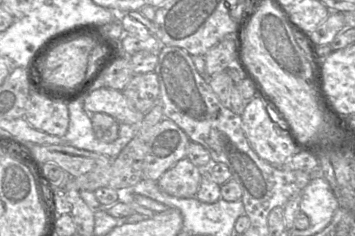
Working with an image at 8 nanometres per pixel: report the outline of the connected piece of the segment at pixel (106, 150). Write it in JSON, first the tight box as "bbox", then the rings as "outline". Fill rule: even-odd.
{"bbox":[65,95,136,158],"outline":[[[85,95],[68,103],[69,127],[65,135],[67,144],[78,149],[84,149],[110,158],[115,158],[134,138],[136,126],[119,123],[119,134],[113,142],[99,140],[93,130],[91,115],[84,109]]]}

